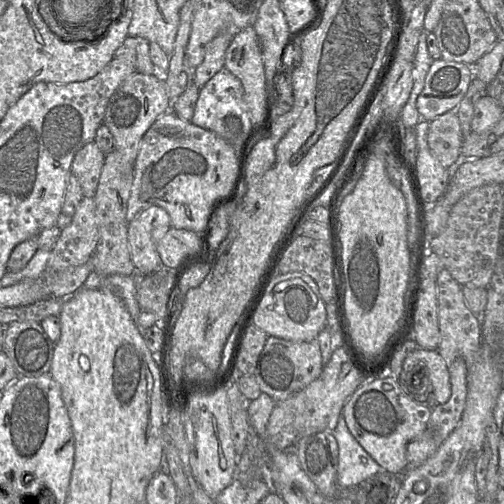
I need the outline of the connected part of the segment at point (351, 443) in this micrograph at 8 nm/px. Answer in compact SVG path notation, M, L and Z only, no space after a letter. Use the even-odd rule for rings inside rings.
M342 415L331 433L339 449L337 485L340 489L356 488L363 481L382 471L381 466L351 434Z

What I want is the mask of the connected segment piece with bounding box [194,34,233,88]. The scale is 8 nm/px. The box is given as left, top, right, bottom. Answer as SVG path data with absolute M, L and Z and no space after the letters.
M219 34L207 44L202 63L194 69L194 83L199 88L224 67L225 53L232 38L227 34Z

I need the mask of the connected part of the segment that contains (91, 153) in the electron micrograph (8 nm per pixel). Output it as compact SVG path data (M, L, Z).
M95 141L84 145L75 154L71 165L71 173L77 177L83 197L95 196L105 156Z

